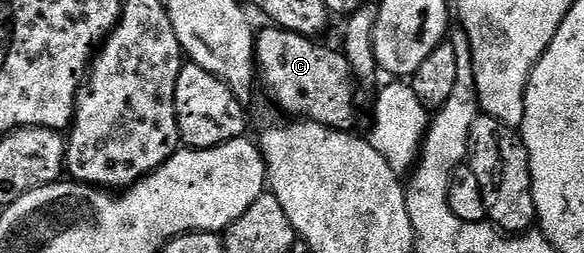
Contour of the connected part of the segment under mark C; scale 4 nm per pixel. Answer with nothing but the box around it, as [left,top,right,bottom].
[255,24,357,131]

